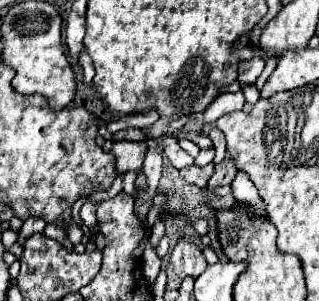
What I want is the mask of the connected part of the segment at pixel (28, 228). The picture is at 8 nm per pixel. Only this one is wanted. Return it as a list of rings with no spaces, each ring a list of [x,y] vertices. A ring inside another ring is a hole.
[[[28,219],[24,225],[22,225],[22,229],[18,231],[18,245],[24,245],[24,241],[28,239],[28,237],[32,237],[34,233],[42,233],[44,231],[44,227],[46,227],[46,223],[42,223],[40,219]]]

